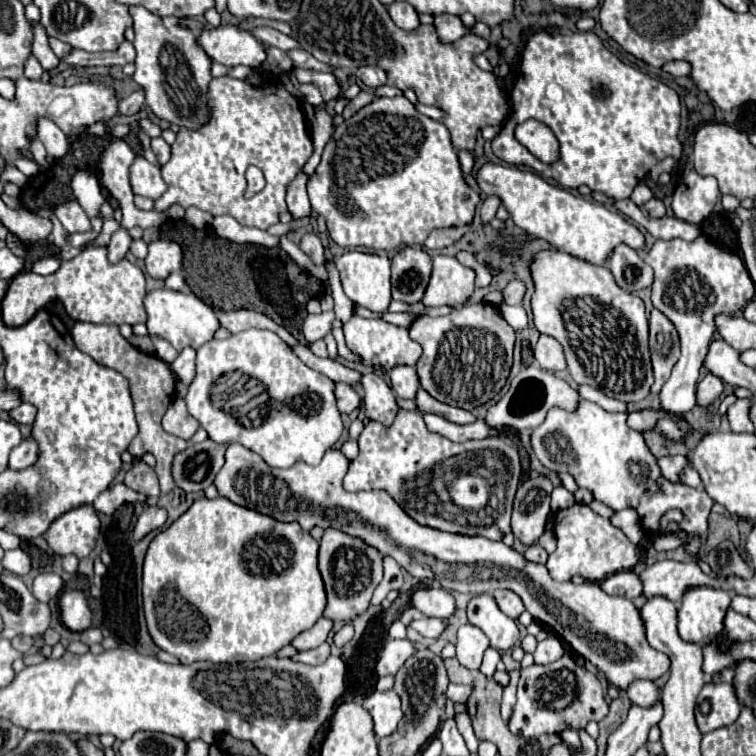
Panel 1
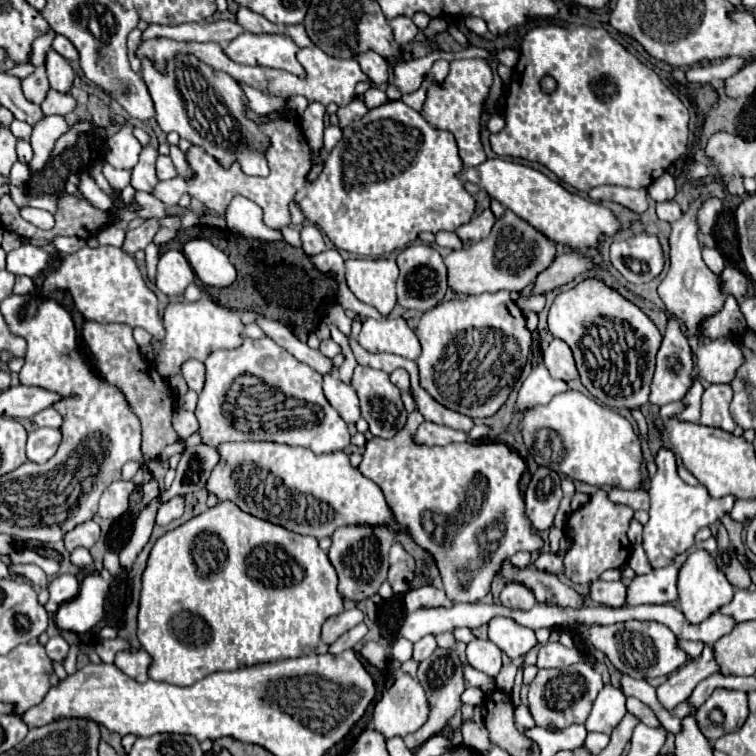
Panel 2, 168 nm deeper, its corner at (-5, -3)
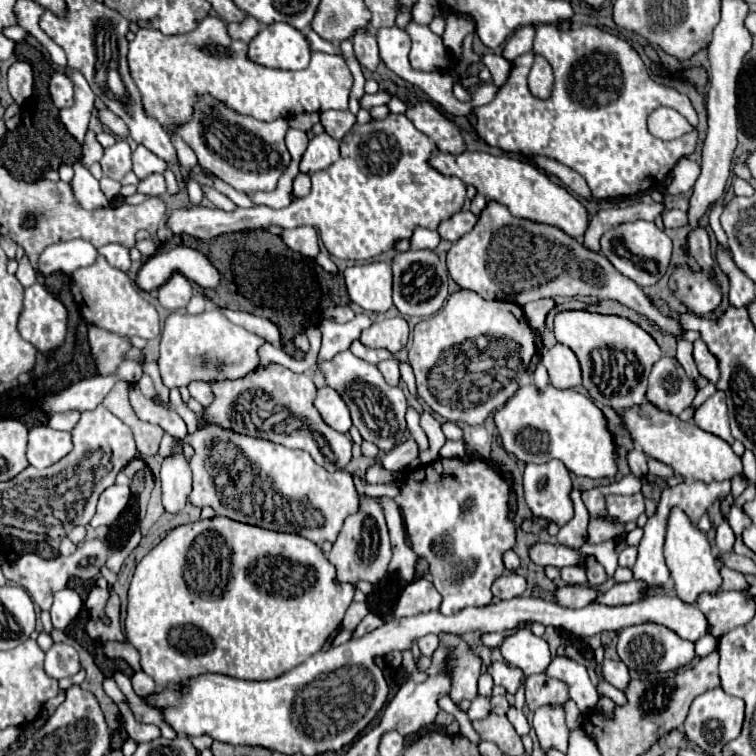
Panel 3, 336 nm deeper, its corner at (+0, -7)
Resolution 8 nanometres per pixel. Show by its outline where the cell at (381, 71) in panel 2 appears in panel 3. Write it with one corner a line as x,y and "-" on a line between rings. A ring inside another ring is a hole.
371,28
357,30
353,34
353,46
355,46
355,56
359,64
373,72
379,64
379,50
377,50
377,38
371,32

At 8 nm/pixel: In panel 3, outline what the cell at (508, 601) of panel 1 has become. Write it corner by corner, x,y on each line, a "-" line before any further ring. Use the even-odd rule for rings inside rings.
517,572
501,574
491,586
495,598
499,598
499,600
511,600
515,596
521,596
525,592
525,588
527,588
527,582

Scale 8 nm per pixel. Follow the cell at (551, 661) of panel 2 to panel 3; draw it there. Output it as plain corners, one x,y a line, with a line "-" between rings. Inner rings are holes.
555,656
553,664
549,664
547,674
555,680
561,680
569,688
569,696
577,702
579,710
585,714
589,708
595,708
599,702
599,694
587,674
587,668
573,662
565,660
563,656

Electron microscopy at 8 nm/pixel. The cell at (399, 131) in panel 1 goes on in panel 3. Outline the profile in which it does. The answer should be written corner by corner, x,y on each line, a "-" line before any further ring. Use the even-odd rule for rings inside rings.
389,114
385,120
373,120
363,126
355,124
341,140
341,158
311,176
313,188
305,198
293,200
281,210
269,206
235,208
233,212
203,206
181,208
171,212
169,228
175,234
207,240
247,228
313,226
319,230
329,254
343,260
369,260
391,250
399,238
411,238
415,226
435,230
445,216
461,210
465,184
429,166
427,160
433,148
431,140
405,114

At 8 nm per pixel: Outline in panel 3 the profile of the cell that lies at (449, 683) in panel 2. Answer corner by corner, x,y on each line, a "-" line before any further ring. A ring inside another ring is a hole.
441,632
439,640
445,640
445,644
453,644
457,648
457,668
453,668
453,688
449,694
451,700
473,700
477,696
477,680
481,676
483,660
459,634

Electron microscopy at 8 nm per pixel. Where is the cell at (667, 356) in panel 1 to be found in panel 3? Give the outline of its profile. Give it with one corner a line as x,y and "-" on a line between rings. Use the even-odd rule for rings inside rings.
663,356
653,364
649,374
647,400
661,410
679,416
695,398
695,388
689,384
685,370
675,358

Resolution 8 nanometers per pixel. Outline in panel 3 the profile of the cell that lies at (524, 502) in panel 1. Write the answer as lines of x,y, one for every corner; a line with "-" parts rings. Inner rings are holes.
549,460
545,464
527,464
523,474
523,488
527,506
535,516
543,516
553,520
559,528
565,526
573,518
573,502
571,502
571,476
561,460

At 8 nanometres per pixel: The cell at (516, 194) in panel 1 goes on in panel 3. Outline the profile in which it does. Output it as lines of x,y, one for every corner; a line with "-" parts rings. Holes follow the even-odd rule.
435,148
431,152
429,164
445,176
457,176
465,184
475,186
477,192
483,194
485,198
505,204
509,212
517,218
529,218
543,224
553,224
573,238
581,238
589,226
589,216
583,204
575,200
563,186
555,184
541,168
537,168
531,162
471,150
465,150
463,154
449,154

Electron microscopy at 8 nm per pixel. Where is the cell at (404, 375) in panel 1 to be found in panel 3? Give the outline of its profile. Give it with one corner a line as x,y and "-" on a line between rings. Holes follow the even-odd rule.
383,360
383,362
377,364
377,368
383,374
383,378
385,378
387,384
391,384
391,386
399,384
401,376
399,376
399,362
397,360

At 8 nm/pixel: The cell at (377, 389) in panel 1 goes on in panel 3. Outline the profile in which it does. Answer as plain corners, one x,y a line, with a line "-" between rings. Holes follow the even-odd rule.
339,352
331,360
321,362
319,372
325,376
325,384
331,386
345,400
353,426
359,430
363,440
369,440
379,446
379,450
389,452
401,440
405,440
405,412
407,400
399,386
385,384
377,366
357,358
353,352

